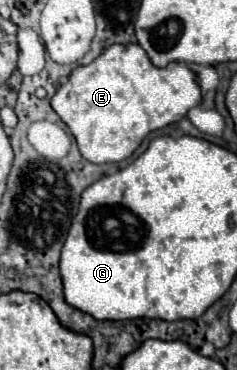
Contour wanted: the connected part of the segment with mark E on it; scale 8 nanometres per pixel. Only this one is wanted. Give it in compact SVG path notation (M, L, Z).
M114 44L106 48L92 64L78 66L72 70L66 84L62 84L54 94L52 108L74 134L80 154L94 164L104 164L126 160L150 132L180 122L190 108L200 104L200 100L202 92L196 82L196 74L186 64L172 62L166 68L156 68L142 46Z

